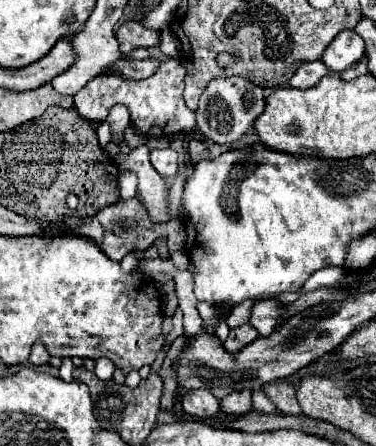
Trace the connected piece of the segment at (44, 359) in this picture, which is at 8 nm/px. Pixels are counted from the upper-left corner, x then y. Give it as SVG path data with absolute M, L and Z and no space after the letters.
M35 341L33 347L31 347L29 363L31 363L31 365L45 365L45 363L49 363L49 359L51 359L51 355L47 353L45 345L43 345L41 341Z

